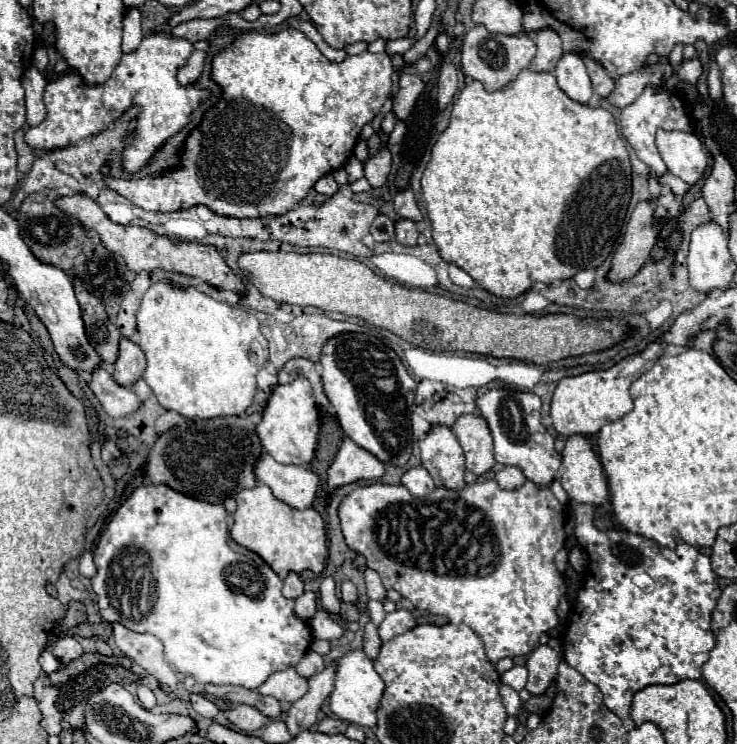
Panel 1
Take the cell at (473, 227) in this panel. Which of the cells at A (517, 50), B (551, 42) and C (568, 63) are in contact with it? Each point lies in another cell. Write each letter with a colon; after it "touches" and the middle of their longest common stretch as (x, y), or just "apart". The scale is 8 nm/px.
A: touches (500, 88)
B: touches (539, 71)
C: touches (565, 92)

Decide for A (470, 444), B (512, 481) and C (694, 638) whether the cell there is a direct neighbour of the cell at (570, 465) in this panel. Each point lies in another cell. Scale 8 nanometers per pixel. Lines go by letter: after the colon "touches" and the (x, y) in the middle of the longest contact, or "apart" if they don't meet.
A: apart
B: apart
C: touches (584, 503)

